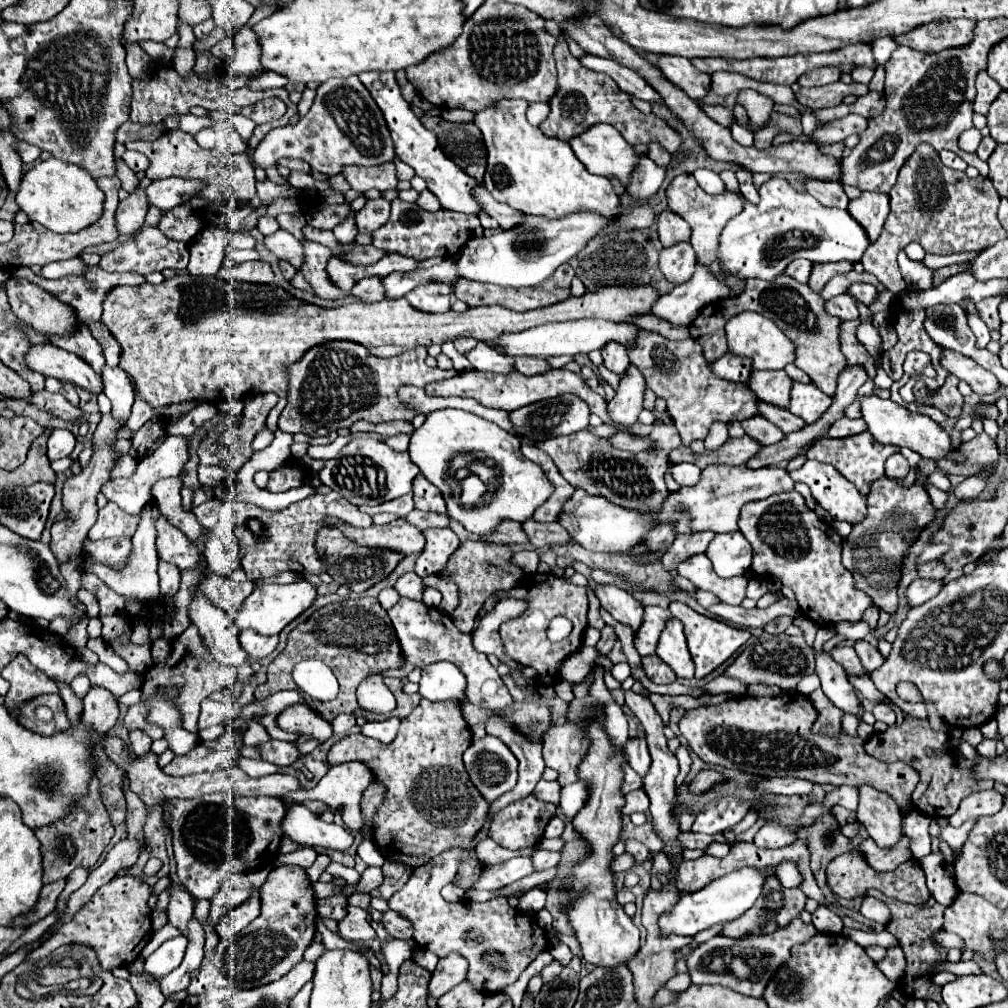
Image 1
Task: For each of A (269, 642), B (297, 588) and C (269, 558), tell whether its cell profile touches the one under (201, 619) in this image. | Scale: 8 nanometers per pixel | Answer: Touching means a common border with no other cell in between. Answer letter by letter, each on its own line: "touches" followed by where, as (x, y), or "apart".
A: touches (242, 646)
B: touches (234, 624)
C: apart

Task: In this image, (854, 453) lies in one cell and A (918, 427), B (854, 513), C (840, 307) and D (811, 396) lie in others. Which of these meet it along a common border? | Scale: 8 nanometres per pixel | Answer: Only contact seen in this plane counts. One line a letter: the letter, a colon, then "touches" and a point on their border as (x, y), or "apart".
A: touches (881, 443)
B: touches (840, 473)
C: apart
D: apart

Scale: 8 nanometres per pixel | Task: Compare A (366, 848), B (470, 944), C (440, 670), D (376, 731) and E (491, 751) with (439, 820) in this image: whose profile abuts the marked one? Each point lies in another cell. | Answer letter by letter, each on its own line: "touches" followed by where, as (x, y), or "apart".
A: touches (380, 849)
B: touches (440, 852)
C: touches (441, 700)
D: touches (379, 739)
E: touches (469, 777)

